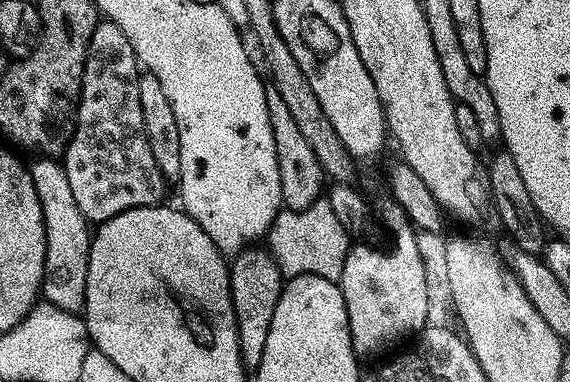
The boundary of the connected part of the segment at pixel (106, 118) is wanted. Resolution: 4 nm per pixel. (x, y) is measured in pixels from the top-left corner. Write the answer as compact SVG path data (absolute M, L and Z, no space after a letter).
M104 19L96 24L91 31L91 41L87 43L83 74L79 77L77 103L73 108L73 127L61 157L65 178L69 178L69 187L77 201L77 210L81 210L83 217L95 226L130 208L144 208L160 203L164 199L163 191L167 188L168 181L157 162L153 162L153 150L149 150L141 118L141 102L137 98L135 68L137 61L129 38L125 38L125 34L112 20Z

